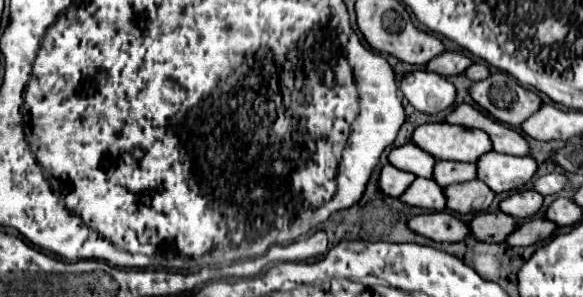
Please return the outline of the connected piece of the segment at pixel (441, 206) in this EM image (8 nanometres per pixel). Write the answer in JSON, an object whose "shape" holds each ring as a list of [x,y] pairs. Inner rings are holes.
{"shape":[[[418,177],[400,199],[408,205],[430,209],[430,211],[444,211],[446,209],[444,189],[440,185],[436,185],[436,181],[424,179],[424,177]]]}

